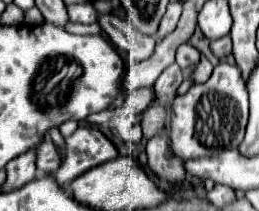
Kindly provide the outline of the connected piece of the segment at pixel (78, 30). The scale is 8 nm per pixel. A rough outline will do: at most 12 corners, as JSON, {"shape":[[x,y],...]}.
{"shape":[[69,21],[64,29],[80,35],[101,34],[97,22],[90,25]]}

